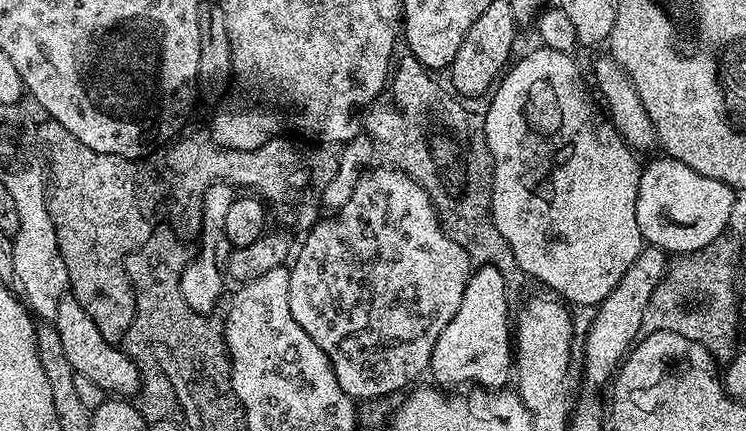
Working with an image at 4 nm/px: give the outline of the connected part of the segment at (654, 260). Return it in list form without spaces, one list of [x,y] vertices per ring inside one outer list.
[[[645,246],[638,258],[634,258],[630,270],[626,270],[620,285],[595,309],[596,317],[593,318],[592,325],[588,328],[588,337],[584,340],[586,387],[600,388],[604,383],[605,387],[615,377],[624,357],[630,351],[630,345],[641,335],[643,312],[649,305],[655,288],[665,279],[664,271],[668,268],[668,260],[669,257],[660,248]]]

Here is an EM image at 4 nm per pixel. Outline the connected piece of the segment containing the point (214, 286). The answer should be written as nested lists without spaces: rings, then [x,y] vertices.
[[[223,182],[211,184],[205,191],[204,209],[201,211],[201,228],[198,235],[200,242],[200,253],[189,259],[184,273],[180,276],[180,289],[182,298],[186,298],[186,306],[190,310],[201,314],[212,314],[220,295],[224,292],[226,283],[226,269],[228,267],[228,256],[233,252],[233,246],[226,238],[226,213],[236,200],[237,189],[233,185]]]

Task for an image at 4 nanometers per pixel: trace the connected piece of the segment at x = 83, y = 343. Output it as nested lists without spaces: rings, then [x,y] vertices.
[[[66,295],[62,302],[58,302],[58,314],[54,323],[58,330],[58,338],[62,338],[62,347],[66,349],[66,358],[70,358],[70,366],[76,374],[90,378],[94,386],[116,398],[132,398],[139,393],[142,383],[140,368],[132,362],[123,362],[120,359],[114,344],[102,338],[98,326],[94,326],[90,314],[82,310],[75,296]]]

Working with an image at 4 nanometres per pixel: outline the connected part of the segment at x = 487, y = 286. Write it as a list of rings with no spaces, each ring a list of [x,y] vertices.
[[[487,263],[483,266],[477,267],[473,271],[472,277],[466,282],[466,294],[462,294],[462,306],[458,306],[458,314],[454,314],[454,318],[450,318],[450,322],[446,326],[446,330],[442,330],[442,334],[438,334],[438,342],[434,342],[434,354],[430,358],[428,367],[430,369],[430,376],[433,376],[435,383],[440,386],[444,384],[472,384],[468,386],[479,386],[484,390],[500,390],[505,387],[504,384],[509,383],[510,373],[514,368],[514,332],[510,327],[510,312],[508,316],[508,284],[504,281],[504,276],[499,272],[500,269],[495,263]]]

